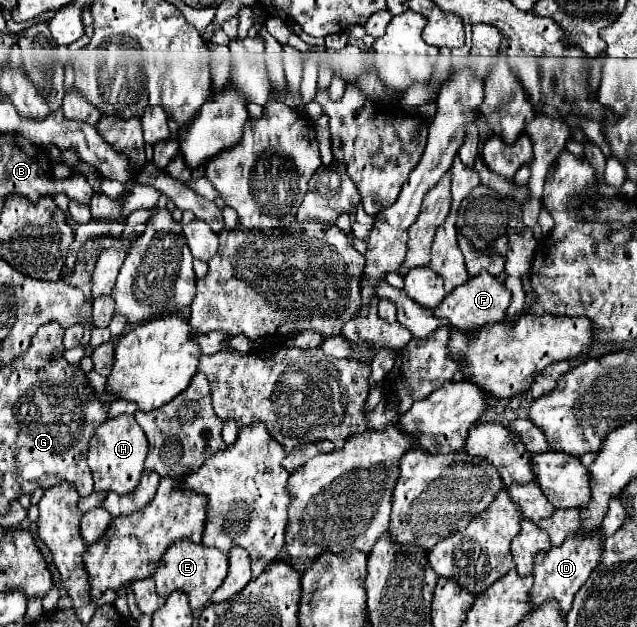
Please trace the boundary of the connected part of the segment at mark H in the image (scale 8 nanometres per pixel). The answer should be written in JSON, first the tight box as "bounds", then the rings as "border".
{"bounds":[87,415,147,495],"border":[[[119,415],[115,419],[107,419],[105,423],[101,423],[95,435],[91,437],[87,453],[87,465],[93,473],[95,491],[115,491],[119,495],[133,491],[143,473],[145,451],[147,451],[145,433],[141,431],[133,415]]]}

